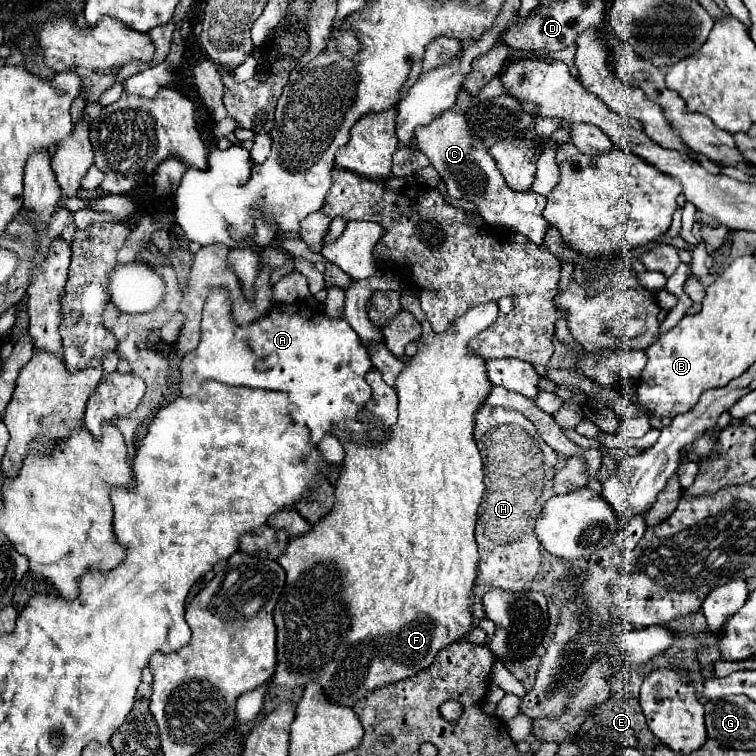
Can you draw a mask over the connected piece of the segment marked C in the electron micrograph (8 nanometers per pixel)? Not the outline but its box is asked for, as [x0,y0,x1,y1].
[415,110,551,246]

